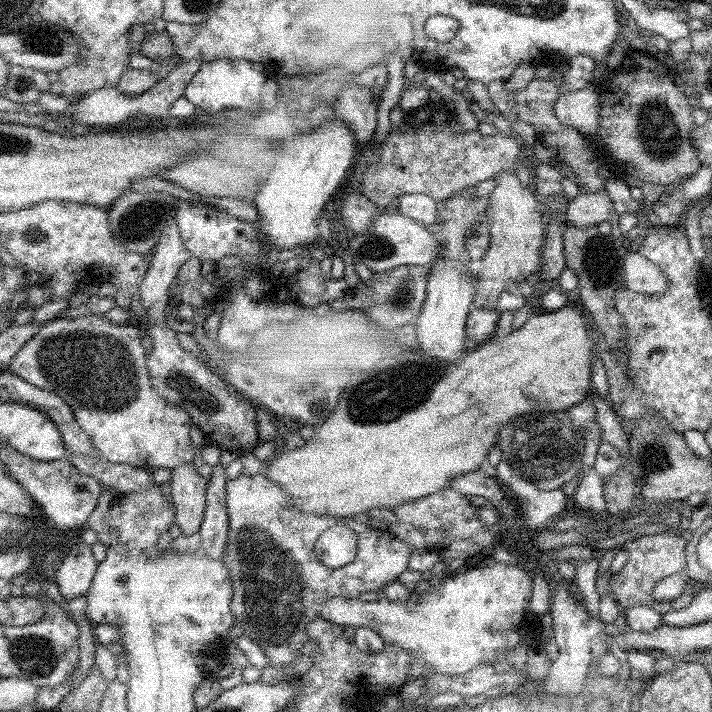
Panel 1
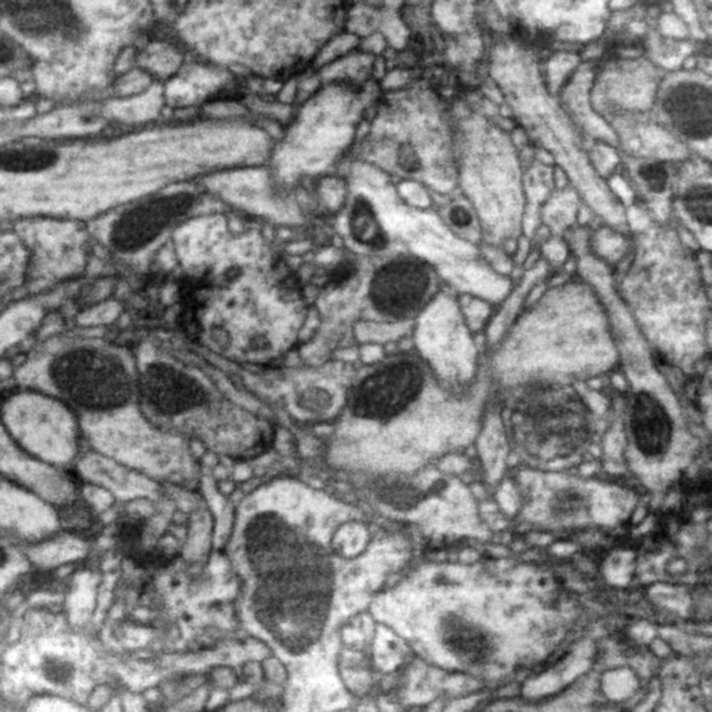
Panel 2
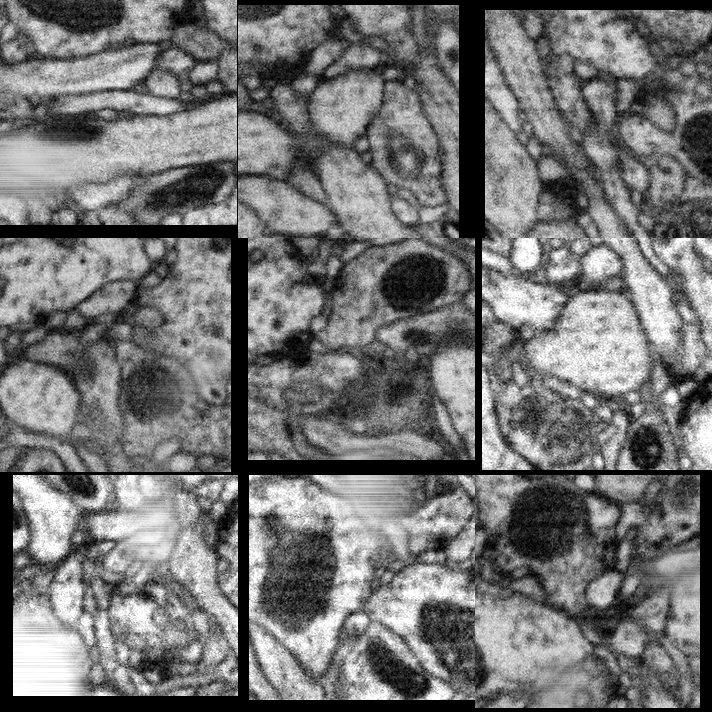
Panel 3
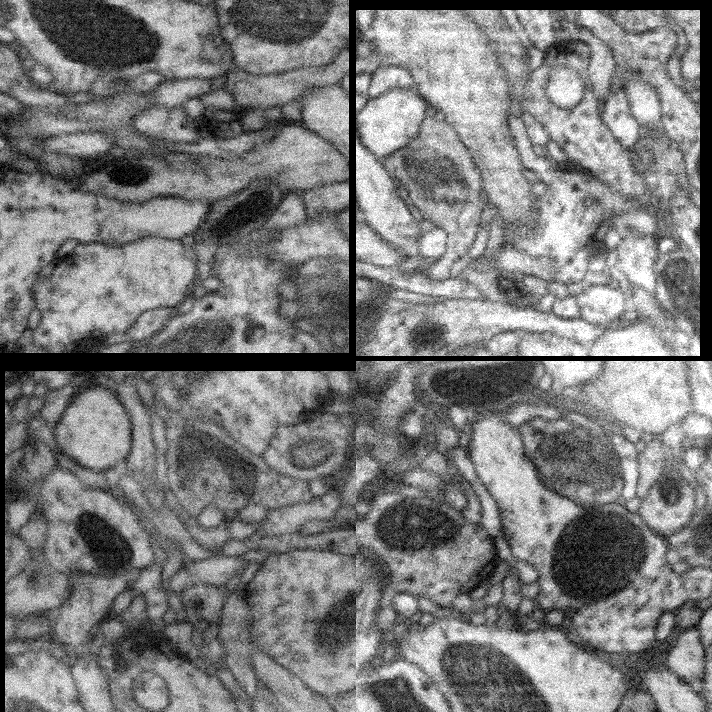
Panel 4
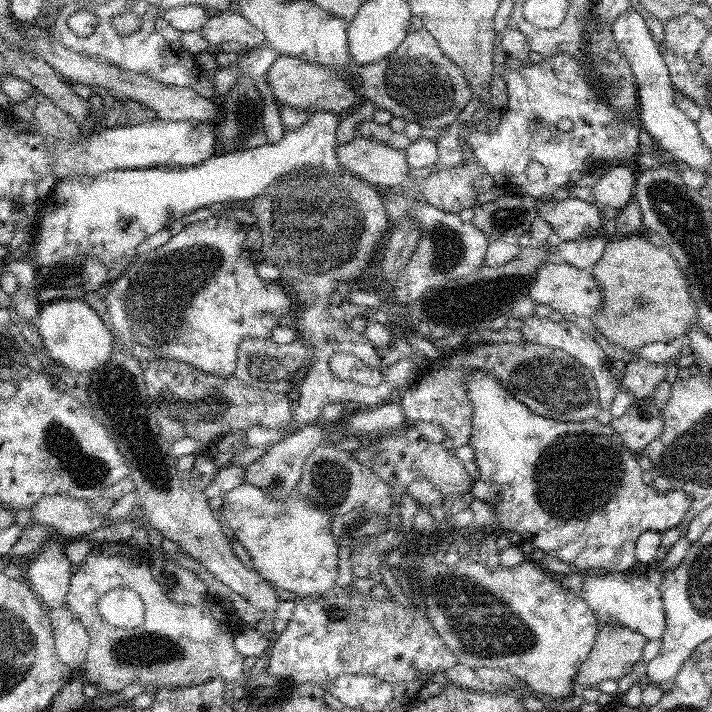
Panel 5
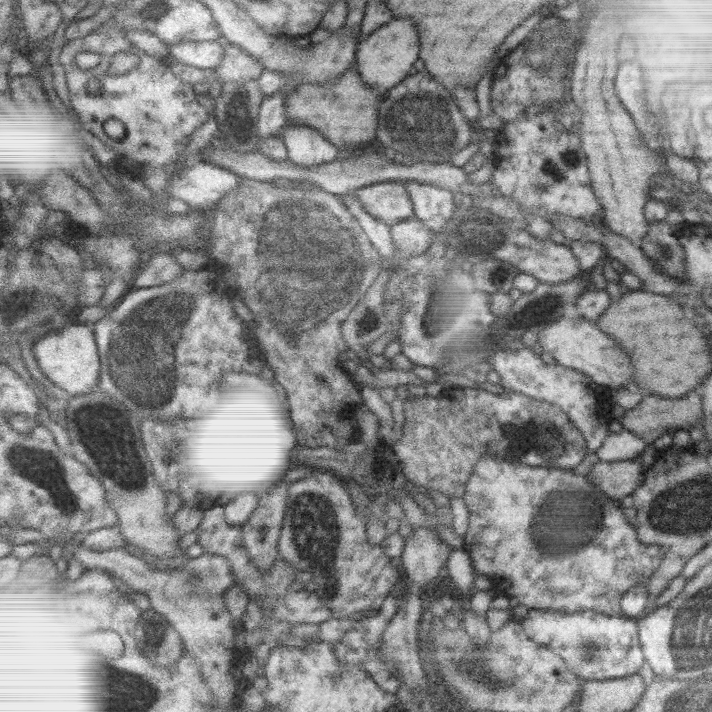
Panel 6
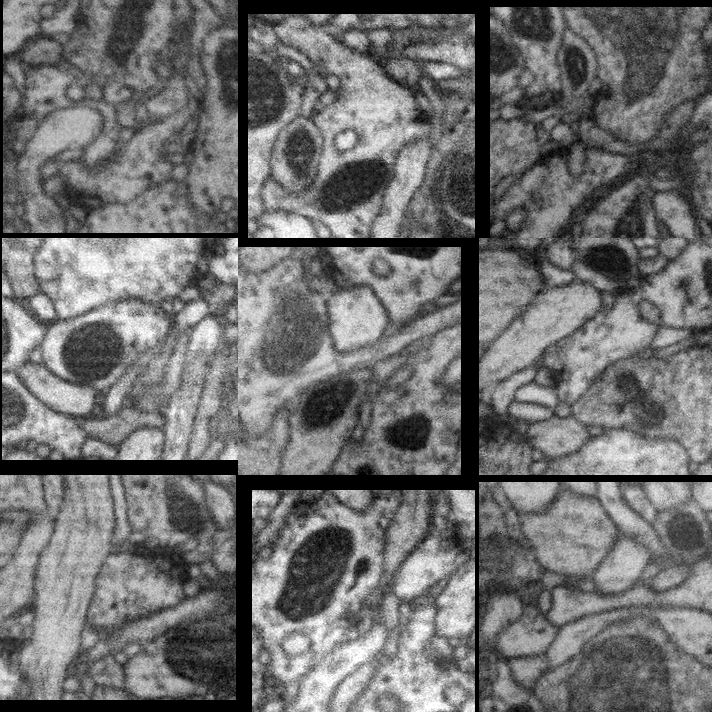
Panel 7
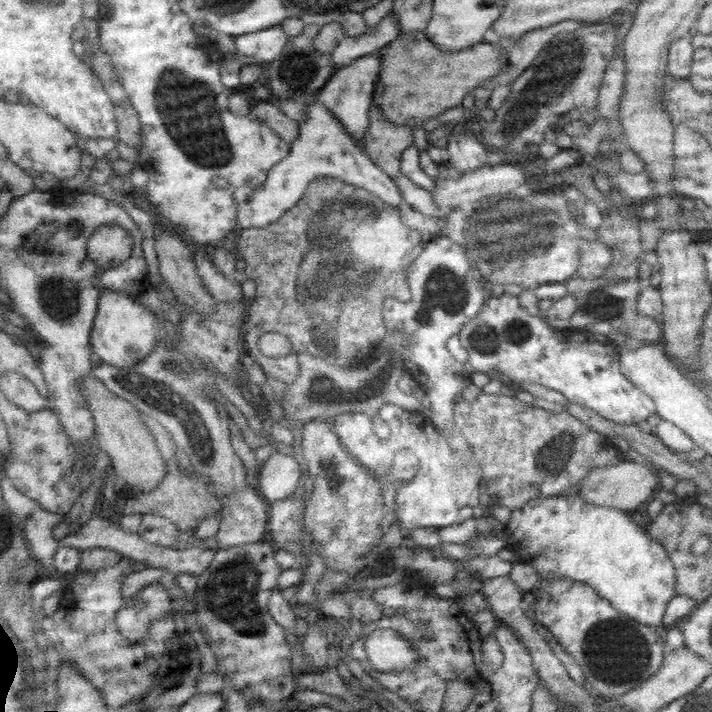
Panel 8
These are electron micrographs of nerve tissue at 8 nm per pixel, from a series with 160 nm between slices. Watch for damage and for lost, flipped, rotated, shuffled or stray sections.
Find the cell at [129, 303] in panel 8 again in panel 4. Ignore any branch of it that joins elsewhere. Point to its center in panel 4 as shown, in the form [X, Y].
[97, 430]

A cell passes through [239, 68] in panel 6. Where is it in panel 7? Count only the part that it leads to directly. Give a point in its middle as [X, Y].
[663, 494]

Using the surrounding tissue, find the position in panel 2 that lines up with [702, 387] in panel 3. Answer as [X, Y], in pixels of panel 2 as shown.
[697, 364]

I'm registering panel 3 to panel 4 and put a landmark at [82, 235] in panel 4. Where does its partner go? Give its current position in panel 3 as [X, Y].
[56, 195]

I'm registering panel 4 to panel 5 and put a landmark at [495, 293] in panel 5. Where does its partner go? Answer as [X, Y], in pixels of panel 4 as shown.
[520, 371]

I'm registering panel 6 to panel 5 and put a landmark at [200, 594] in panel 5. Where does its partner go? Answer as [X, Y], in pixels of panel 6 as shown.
[185, 634]

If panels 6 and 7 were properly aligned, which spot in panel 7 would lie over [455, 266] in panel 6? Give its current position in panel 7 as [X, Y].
[226, 687]

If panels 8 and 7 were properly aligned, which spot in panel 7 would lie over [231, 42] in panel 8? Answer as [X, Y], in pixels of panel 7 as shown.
[280, 500]

